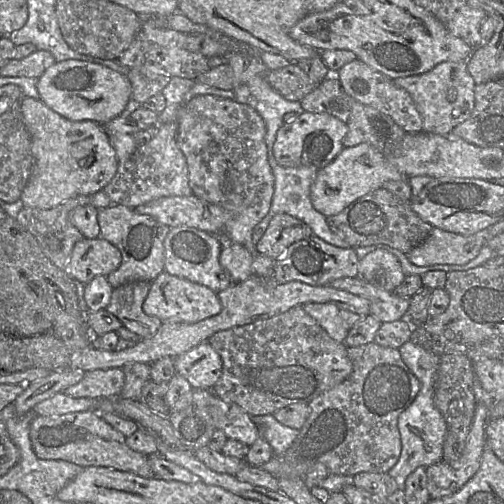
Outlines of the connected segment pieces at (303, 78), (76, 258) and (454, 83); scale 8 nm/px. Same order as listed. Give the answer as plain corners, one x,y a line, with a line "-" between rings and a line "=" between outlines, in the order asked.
297,64
269,70
267,80
281,96
289,101
300,102
317,86
=
83,237
74,245
64,271
74,280
87,284
97,276
107,277
121,261
119,249
109,241
=
464,61
442,62
426,73
396,78
393,82
412,97
422,117
422,131
425,133
450,136
451,131
466,121
474,109
476,83

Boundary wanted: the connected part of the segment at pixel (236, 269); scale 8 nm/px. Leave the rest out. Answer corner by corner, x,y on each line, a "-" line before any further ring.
225,243
219,262
230,274
234,283
242,282
252,276
251,265
254,253
237,243

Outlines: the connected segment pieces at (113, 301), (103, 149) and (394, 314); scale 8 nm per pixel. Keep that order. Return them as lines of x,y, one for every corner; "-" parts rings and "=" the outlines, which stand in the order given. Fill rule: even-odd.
132,281
113,288
110,301
106,307
108,312
116,316
124,327
135,333
140,339
153,336
163,323
157,317
148,316
143,312
142,304
149,293
150,284
151,281
=
23,96
18,105
32,140
34,166
23,190
23,206
51,209
77,197
91,196
103,190
118,169
118,159
107,131
95,121
72,121
51,108
41,99
=
360,277
340,278
331,281
328,285
368,299
370,301
369,314
381,323
406,319
410,299
385,291

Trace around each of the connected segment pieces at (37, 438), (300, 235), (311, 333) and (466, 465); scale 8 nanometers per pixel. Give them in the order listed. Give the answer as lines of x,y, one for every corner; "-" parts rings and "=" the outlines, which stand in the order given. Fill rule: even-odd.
97,411
72,412
59,416
36,415
30,424
32,448
40,459
60,459
81,467
107,467
145,478
155,475
149,457
126,444
126,437
106,423
=
286,213
276,214
256,244
256,253
274,260
282,257
295,242
312,236
311,228
303,221
=
303,305
294,306
284,313
275,315
267,319
257,320
253,323
232,327
213,334
208,343
220,355
222,359
222,373
216,384
213,386
213,393
227,403
234,403
251,417
273,414
275,411
294,403
309,403
323,392
333,388
344,381
352,372
352,362
347,354
347,346
332,339
319,323
309,316
303,309
=
476,403
471,427
461,457
453,463
439,461
426,467
427,488
432,499
459,491
478,471
486,447
488,408

